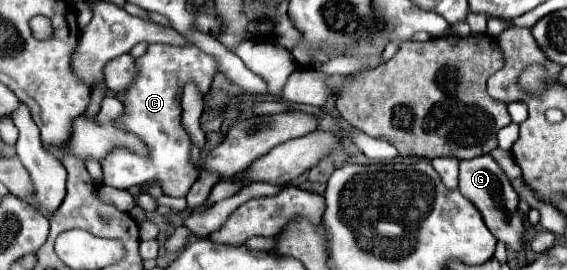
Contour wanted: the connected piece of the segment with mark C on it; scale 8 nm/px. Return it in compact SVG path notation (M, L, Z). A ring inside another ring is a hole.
M154 43L146 51L144 57L138 57L138 75L132 87L124 95L124 117L122 127L136 133L150 149L150 159L132 155L132 151L116 149L102 161L104 185L116 189L128 189L134 185L144 185L148 181L160 181L160 187L166 195L156 199L158 206L168 206L176 211L186 209L184 195L198 179L198 169L190 165L190 137L180 125L180 103L176 101L178 89L186 85L186 81L196 81L200 93L206 93L216 75L216 59L212 55L204 55L198 47L172 47ZM146 129L146 131L142 131ZM180 197L180 199L174 199Z

